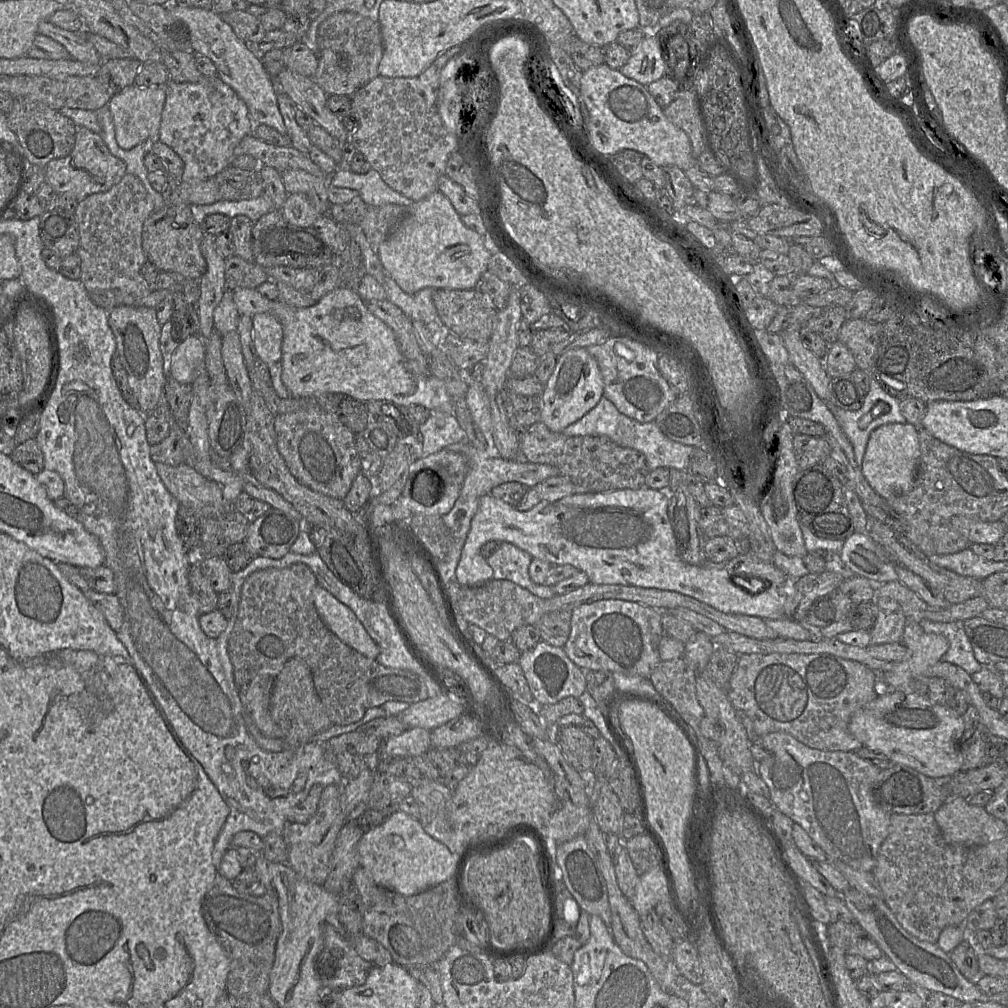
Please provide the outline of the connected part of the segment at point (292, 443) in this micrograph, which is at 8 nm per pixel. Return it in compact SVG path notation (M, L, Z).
M318 404L275 416L274 428L277 448L297 481L311 490L343 500L361 472L355 434Z

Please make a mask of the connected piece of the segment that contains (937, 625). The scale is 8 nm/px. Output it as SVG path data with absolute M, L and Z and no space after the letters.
M922 620L920 624L925 632L942 635L949 641L949 649L941 661L957 665L970 675L982 669L984 665L975 658L972 644L964 632L962 623Z

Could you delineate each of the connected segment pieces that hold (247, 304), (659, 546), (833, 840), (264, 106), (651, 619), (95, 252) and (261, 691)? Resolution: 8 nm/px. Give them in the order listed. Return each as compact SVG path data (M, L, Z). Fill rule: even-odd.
M338 287L323 296L315 305L306 308L268 300L257 289L249 288L236 288L233 291L233 299L240 316L253 317L259 313L268 313L282 325L281 378L291 397L316 398L321 394L340 393L363 403L383 400L407 408L411 405L421 405L429 410L455 415L453 399L449 396L444 382L433 375L417 375L411 371L392 329L369 311L357 291Z
M648 487L640 488L637 490L617 489L613 491L605 491L605 492L600 492L600 493L573 494L573 495L561 498L559 500L556 500L556 501L541 500L537 505L535 505L533 508L527 511L519 511L515 508L515 506L512 506L498 498L495 498L491 494L484 495L480 498L477 512L475 513L471 521L470 531L467 535L467 539L462 550L461 558L456 569L456 580L461 585L464 585L466 587L473 587L473 586L477 586L480 584L484 584L493 579L494 571L491 568L491 566L487 563L487 561L482 557L480 553L480 549L486 542L494 540L494 541L502 541L502 542L511 543L517 546L518 548L528 552L533 558L538 558L540 560L549 562L552 565L563 565L563 564L572 565L578 570L583 571L587 574L589 578L589 583L635 586L635 587L642 587L642 588L654 588L654 589L665 590L665 591L673 591L673 592L677 592L677 593L692 597L700 602L708 604L709 606L719 611L729 613L729 614L750 615L750 616L760 617L764 620L788 618L786 617L785 604L786 604L786 599L787 599L787 589L789 587L790 578L788 578L788 584L782 585L779 587L774 587L770 584L766 585L761 580L754 579L754 581L757 582L758 585L753 585L753 589L757 589L761 585L761 590L757 593L749 593L752 587L749 587L748 585L745 585L744 583L740 583L738 579L751 581L750 579L746 579L740 576L732 577L731 574L722 566L711 563L709 561L706 561L706 563L701 566L690 565L682 561L677 551L676 539L675 539L674 532L673 532L673 529L672 529L672 526L670 524L670 520L668 517L668 505L669 505L669 496L667 495L665 491L655 490L655 489L651 489Z
M784 732L764 735L761 744L767 756L757 762L757 771L769 789L773 805L808 833L825 852L828 861L841 861L853 869L872 872L880 846L888 835L892 815L878 807L872 797L873 783L881 769L855 752L814 749Z
M173 1L162 6L165 6L172 16L187 25L194 52L208 57L214 63L217 76L230 86L246 104L253 123L269 126L281 135L287 135L271 77L251 45L247 45L239 39L231 26L224 22L220 14L213 9L184 7L173 3Z
M616 599L582 604L572 610L571 631L563 650L581 669L649 678L662 661L657 650L664 635L662 614L652 607Z
M126 173L119 183L114 185L106 192L95 193L87 196L81 202L78 203L75 211L75 219L79 232L79 245L76 251L81 260L81 276L80 280L87 289L88 292L94 290L120 290L126 293L131 293L138 297L145 297L151 293L145 279L141 275L141 268L147 261L147 257L142 248L142 231L145 220L154 212L154 203L146 188L142 184L141 180L133 174Z
M296 563L286 568L253 572L243 582L238 617L228 640L233 683L245 715L262 734L282 738L270 712L271 691L278 673L291 658L304 660L311 669L315 690L333 725L359 721L366 710L385 702L409 704L429 698L424 680L406 669L394 669L370 659L342 642L320 618L313 601L317 580L311 569Z

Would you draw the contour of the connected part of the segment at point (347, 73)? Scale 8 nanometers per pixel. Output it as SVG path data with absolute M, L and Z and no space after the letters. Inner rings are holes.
M341 11L328 17L318 28L318 67L313 80L327 95L352 96L378 76L383 54L379 22L354 12Z

